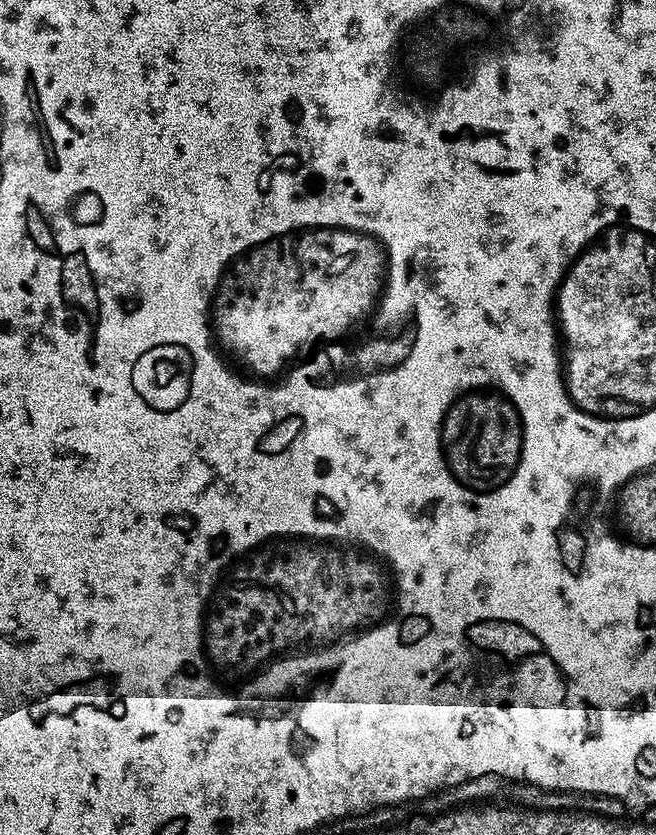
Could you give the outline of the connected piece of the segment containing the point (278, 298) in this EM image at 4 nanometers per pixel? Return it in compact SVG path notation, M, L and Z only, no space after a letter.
M296 224L296 228L284 228L284 232L272 232L272 236L264 236L264 240L256 240L256 244L247 244L244 255L237 256L228 265L212 298L210 327L214 333L215 343L233 361L236 359L237 365L245 364L252 371L249 373L256 378L279 377L291 360L297 360L300 363L298 375L306 381L308 388L328 388L337 384L342 378L347 378L350 383L356 384L356 376L366 378L380 368L386 369L387 372L398 371L408 360L409 354L414 351L420 323L418 318L414 318L414 314L404 316L401 312L394 314L383 312L378 306L384 287L388 285L388 256L391 252L392 248L388 248L388 240L384 240L384 236L371 232L368 228L352 228L352 224Z

